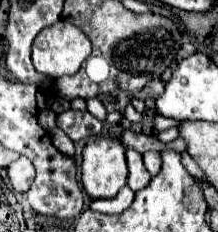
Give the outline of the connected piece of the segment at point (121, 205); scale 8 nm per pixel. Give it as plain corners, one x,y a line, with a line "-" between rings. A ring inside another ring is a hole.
123,187
123,191
119,191
119,195
115,199
97,199
91,203
93,211
105,213
105,215
121,215
125,209
131,207
135,199
135,191
131,191
129,187

